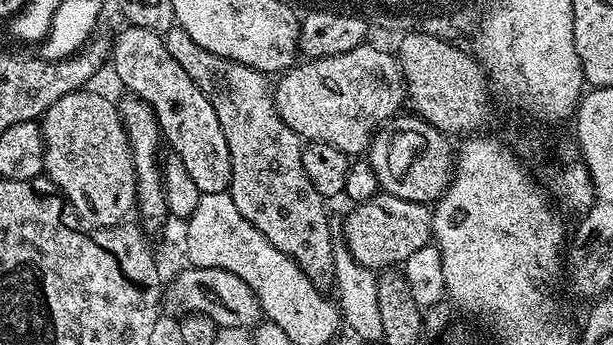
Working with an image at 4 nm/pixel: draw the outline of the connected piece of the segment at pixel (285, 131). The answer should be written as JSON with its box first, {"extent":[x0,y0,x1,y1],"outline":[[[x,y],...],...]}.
{"extent":[163,24,337,291],"outline":[[[178,24],[172,26],[167,33],[163,34],[164,46],[174,59],[194,79],[194,83],[210,99],[210,107],[214,107],[214,115],[218,115],[218,123],[222,127],[222,135],[226,135],[226,147],[230,151],[230,167],[232,168],[232,181],[228,184],[227,192],[234,199],[234,207],[242,211],[244,218],[278,251],[282,251],[308,278],[316,284],[316,288],[324,291],[333,284],[334,255],[337,244],[332,243],[332,229],[328,226],[328,209],[326,198],[316,190],[314,183],[310,183],[310,175],[306,175],[306,167],[302,167],[302,155],[304,145],[302,139],[278,115],[276,110],[276,98],[274,85],[269,74],[260,69],[250,67],[246,63],[240,63],[234,59],[226,59],[222,55],[214,55],[214,51],[206,51],[206,47],[200,47],[186,35],[186,31]]]}

